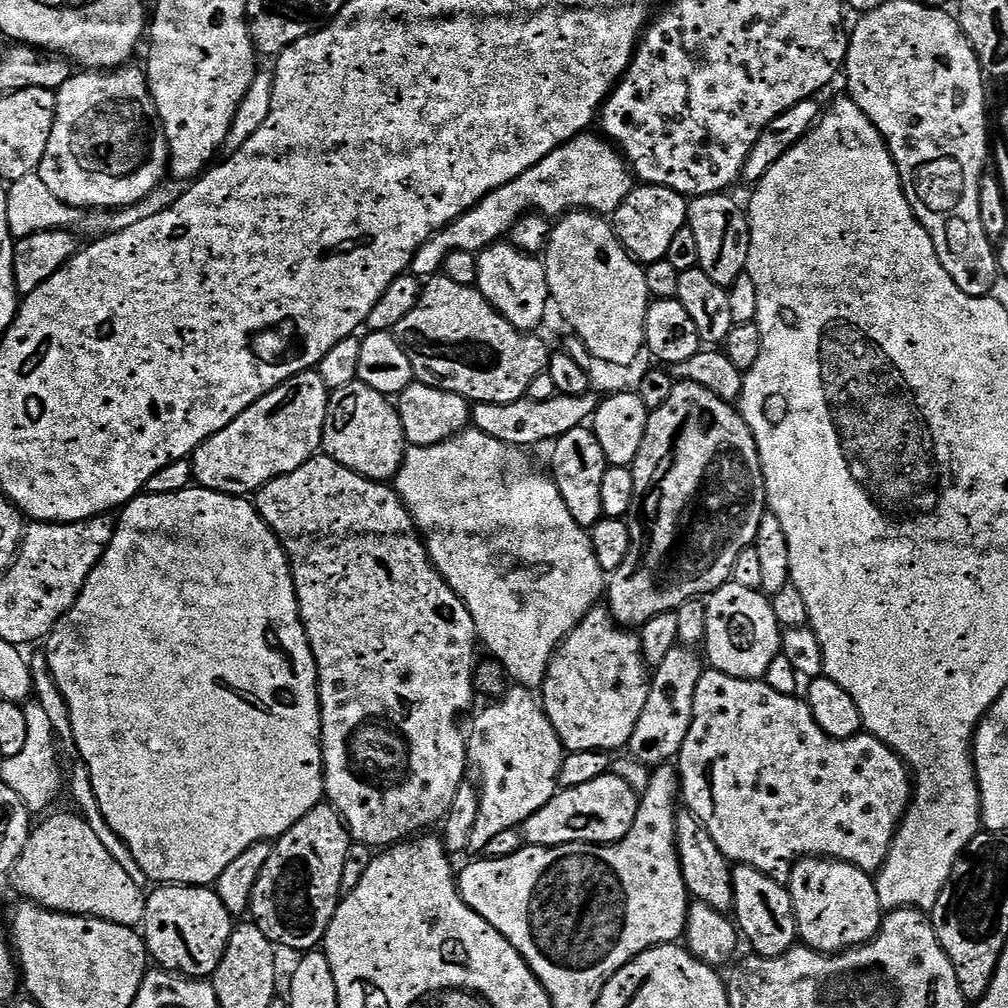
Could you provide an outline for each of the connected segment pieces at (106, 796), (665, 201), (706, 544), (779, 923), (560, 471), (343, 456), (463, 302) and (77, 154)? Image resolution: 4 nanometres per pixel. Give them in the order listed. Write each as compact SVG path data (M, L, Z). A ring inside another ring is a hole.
M189 486L174 494L141 494L135 496L129 504L124 505L119 513L120 520L115 521L116 533L110 546L104 551L104 557L96 564L96 569L88 575L80 596L73 608L64 615L54 632L56 645L52 648L50 671L58 689L64 696L65 704L72 720L74 738L79 759L88 767L93 782L93 792L97 795L98 806L104 815L105 822L129 847L131 854L137 859L138 866L147 874L149 881L160 886L182 884L185 886L212 886L222 872L246 850L255 844L275 841L289 832L306 813L325 799L324 790L324 748L320 745L320 675L316 669L316 659L300 617L300 607L296 601L296 587L292 581L292 568L288 564L288 556L280 540L270 530L270 526L260 516L255 503L243 496L228 496L225 492L215 492L209 488Z
M641 183L633 187L632 192L610 216L610 223L616 230L616 236L633 260L647 266L665 259L670 250L670 242L688 223L689 201L679 192L666 186Z
M685 380L676 382L670 398L667 398L660 408L650 412L648 429L642 438L642 446L638 450L638 458L630 467L634 474L638 508L644 511L644 528L648 531L648 541L641 546L640 553L638 553L639 548L635 553L634 560L637 560L637 564L635 562L623 564L619 570L611 573L610 579L606 584L606 607L612 613L613 620L620 628L624 630L639 630L643 628L646 622L650 622L650 618L654 618L658 614L666 614L667 612L683 609L683 604L687 600L694 599L695 596L707 598L732 580L736 556L732 554L729 556L712 556L716 552L716 547L723 542L724 535L728 532L728 520L724 515L729 512L732 516L740 516L747 510L748 503L751 500L761 499L764 490L764 475L760 465L758 446L754 442L754 434L750 430L750 426L740 417L739 411L729 401L718 398L718 394L706 390L706 386L698 386L694 382L686 382Z
M736 866L732 869L732 885L734 920L738 925L739 935L748 939L755 955L778 958L786 956L790 949L797 947L798 933L792 896L781 881L772 879L765 872Z
M581 426L562 434L553 448L556 449L552 452L551 475L562 494L562 502L566 502L566 510L574 514L574 522L578 522L585 530L591 530L605 519L604 475L610 465L604 457L602 446L591 427Z
M362 383L335 389L328 397L323 451L342 466L368 480L388 482L404 465L406 441L397 405L378 390Z
M437 274L431 277L421 287L420 298L414 310L410 310L410 314L406 314L406 318L402 318L402 322L398 322L398 326L394 329L394 335L400 341L400 345L404 347L406 358L410 358L410 366L412 367L412 375L419 383L437 388L443 392L450 394L458 394L462 399L477 404L509 404L510 402L518 402L525 399L530 390L530 384L538 375L546 371L550 361L550 348L547 348L542 341L539 340L539 335L525 334L517 330L513 324L506 318L502 318L502 314L498 314L498 310L494 310L490 306L490 302L486 302L486 298L480 292L480 289L475 286L462 286L458 282L454 282L448 276Z
M121 66L115 70L80 70L73 74L61 88L55 89L56 93L56 117L54 118L54 126L50 130L50 142L46 146L46 154L42 158L38 169L38 175L42 178L42 182L46 182L46 186L50 186L50 191L54 193L54 198L58 198L62 202L66 202L72 208L87 210L87 208L128 208L131 204L140 204L160 183L164 180L164 172L169 171L170 157L168 155L168 139L164 137L164 129L160 127L160 121L156 115L156 103L152 97L152 92L148 88L148 78L143 67L132 68L133 66Z

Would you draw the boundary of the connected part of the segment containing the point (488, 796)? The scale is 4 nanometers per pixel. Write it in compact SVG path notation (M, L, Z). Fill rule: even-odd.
M512 686L497 699L497 704L484 708L476 716L472 724L472 736L467 737L469 757L474 758L474 768L480 771L484 779L484 788L479 789L480 809L478 818L474 822L474 830L470 834L469 849L476 854L483 853L484 847L490 842L490 838L502 834L502 830L520 828L532 815L546 802L550 802L556 796L560 782L560 771L564 765L566 749L564 743L558 738L550 718L544 713L544 705L541 697L531 688Z

